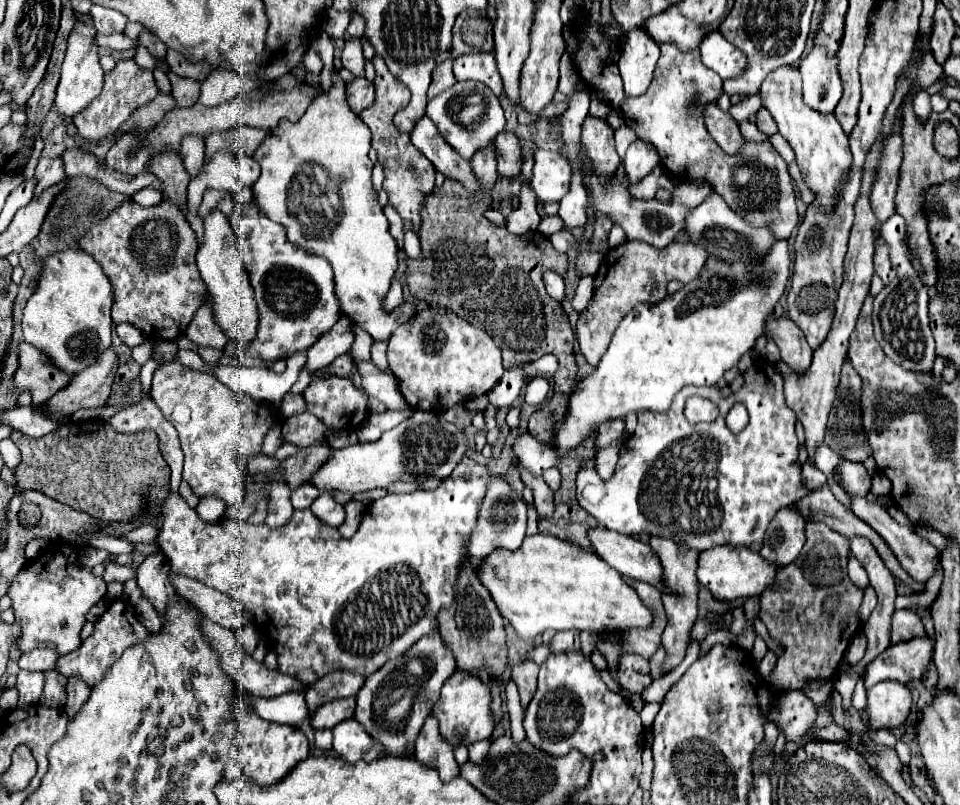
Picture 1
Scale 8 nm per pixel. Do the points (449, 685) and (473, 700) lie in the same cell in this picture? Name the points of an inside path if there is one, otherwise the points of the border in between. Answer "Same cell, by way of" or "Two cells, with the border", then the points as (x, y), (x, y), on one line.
Same cell, by way of (459, 688)

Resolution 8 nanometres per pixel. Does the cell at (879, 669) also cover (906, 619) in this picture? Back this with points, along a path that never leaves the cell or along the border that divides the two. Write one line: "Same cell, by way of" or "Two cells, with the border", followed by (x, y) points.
Two cells, with the border (891, 645), (912, 640), (912, 638), (917, 638), (918, 636), (927, 635)

